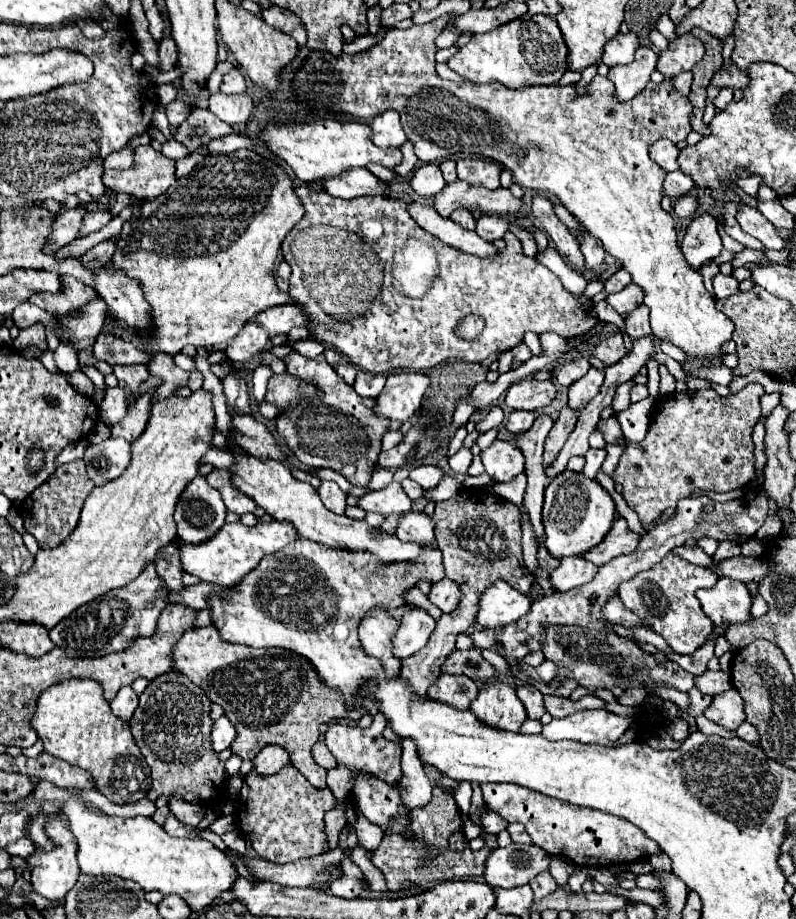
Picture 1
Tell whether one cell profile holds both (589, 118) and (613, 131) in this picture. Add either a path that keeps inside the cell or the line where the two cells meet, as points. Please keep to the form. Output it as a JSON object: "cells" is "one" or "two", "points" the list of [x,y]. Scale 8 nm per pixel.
{"cells":"one","points":[[612,125]]}

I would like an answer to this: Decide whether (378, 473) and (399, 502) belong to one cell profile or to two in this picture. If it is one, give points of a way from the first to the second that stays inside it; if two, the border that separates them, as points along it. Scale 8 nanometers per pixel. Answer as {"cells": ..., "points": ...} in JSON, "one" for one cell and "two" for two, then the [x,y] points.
{"cells":"two","points":[[369,491],[381,491],[381,489],[384,489],[387,485],[389,485],[389,483],[391,483],[391,481],[393,481]]}

